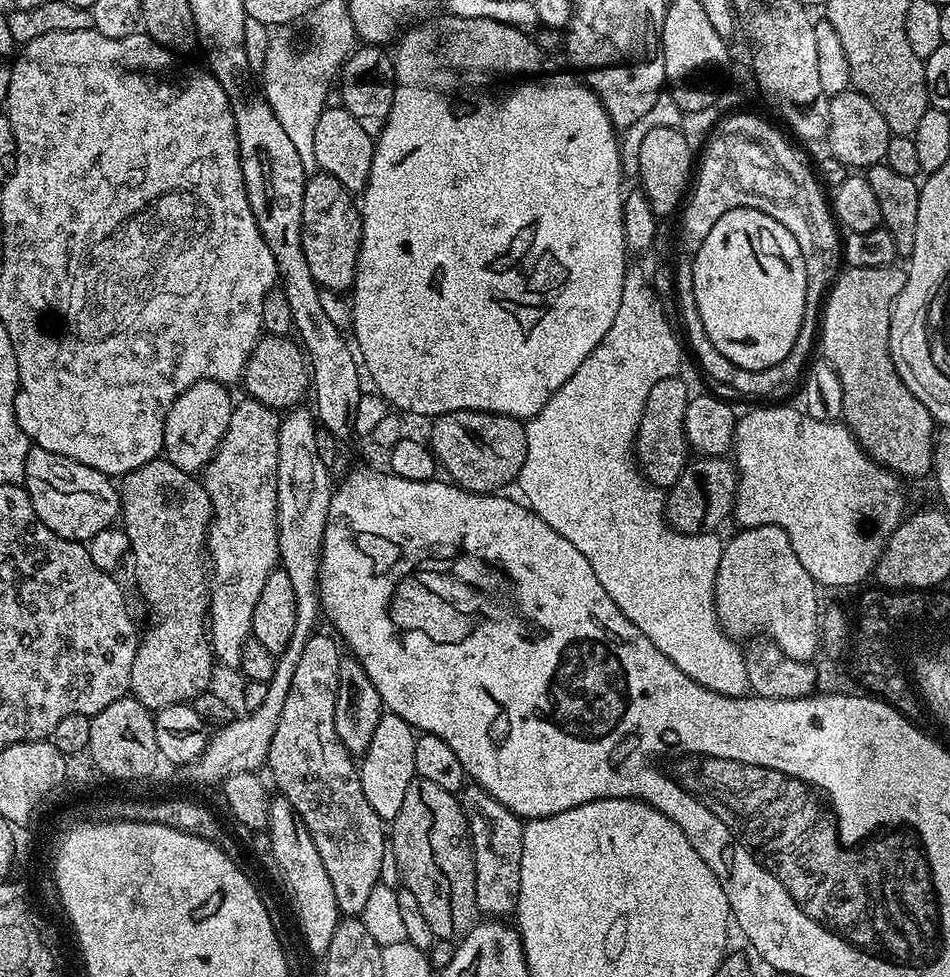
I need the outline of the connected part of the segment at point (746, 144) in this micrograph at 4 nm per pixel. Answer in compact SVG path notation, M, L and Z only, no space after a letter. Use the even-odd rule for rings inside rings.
M720 132L720 136L709 135L706 142L708 145L704 148L704 157L701 160L699 157L698 167L694 172L694 178L700 181L700 188L691 185L683 205L688 210L688 220L678 220L684 228L688 228L688 244L692 244L692 248L698 251L706 234L710 234L714 227L714 222L718 222L722 214L739 208L753 208L774 218L774 222L782 222L782 226L788 224L786 230L794 234L798 250L802 250L802 258L808 256L805 308L822 308L822 301L833 285L828 281L828 276L836 279L832 274L832 264L842 264L842 260L832 260L832 248L820 248L820 240L812 236L812 228L808 228L808 224L800 220L800 212L796 212L796 208L784 208L784 204L776 204L776 200L764 200L764 196L752 196L752 192L732 192L732 160L752 160L748 152L752 152L752 148L760 148L760 144L756 144L756 136L744 136L744 132ZM724 148L748 148L748 152L736 152L736 156L728 152L728 156L724 156Z

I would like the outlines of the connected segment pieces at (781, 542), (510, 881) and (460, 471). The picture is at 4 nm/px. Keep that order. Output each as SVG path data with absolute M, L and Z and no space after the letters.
M754 526L740 528L732 541L724 544L724 553L718 562L716 575L716 617L725 632L733 638L751 638L767 636L781 648L790 658L811 661L812 655L821 647L822 607L816 597L818 585L810 574L806 574L806 566L798 562L798 554L794 554L794 546L790 542L788 532L778 526Z
M472 782L462 793L464 817L468 820L468 835L472 841L472 857L474 858L474 890L476 891L477 909L488 918L504 918L516 911L516 899L520 897L520 855L522 854L522 834L524 824L521 817L516 816L502 802L488 793L485 788Z
M454 410L431 421L432 440L430 447L436 463L444 468L447 479L457 488L465 488L467 492L483 492L496 494L508 483L515 481L522 470L522 462L526 462L526 430L525 421L515 420L512 416L503 416L497 412L479 412L478 410Z

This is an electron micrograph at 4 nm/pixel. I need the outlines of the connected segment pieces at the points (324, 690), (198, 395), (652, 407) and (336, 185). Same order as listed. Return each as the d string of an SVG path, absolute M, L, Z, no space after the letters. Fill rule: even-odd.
M312 635L310 642L306 642L306 650L302 650L302 658L298 661L298 666L294 670L294 682L290 682L290 694L286 694L286 706L282 706L282 718L278 718L278 730L274 730L274 742L270 742L266 768L267 771L272 771L272 780L276 783L277 788L276 792L288 800L290 806L297 812L298 818L305 824L305 828L309 831L310 838L313 839L315 846L317 846L322 863L326 866L327 873L330 874L331 885L334 886L335 897L341 913L345 917L356 918L359 917L362 910L366 910L366 902L370 899L370 890L374 890L374 886L381 883L382 880L380 871L384 868L384 856L386 860L386 824L385 821L378 818L378 814L374 814L374 810L370 810L370 802L366 802L366 794L362 794L357 761L338 738L338 732L335 729L334 710L338 693L339 662L342 657L342 648L331 635L329 635L330 637L320 635Z
M199 380L190 386L170 406L166 414L166 426L164 427L163 455L178 470L193 474L203 473L206 465L214 458L226 430L230 426L230 414L234 407L234 399L225 385L216 380Z
M673 374L654 382L644 403L642 422L636 431L634 455L639 467L646 473L649 484L654 484L661 490L667 490L674 482L678 482L690 463L690 449L684 438L684 419L690 391L688 392L687 382L679 380L678 376Z
M316 170L305 179L300 237L306 266L310 266L310 274L314 274L321 289L347 293L356 280L362 222L357 201L342 186L342 182L338 182L338 178Z

